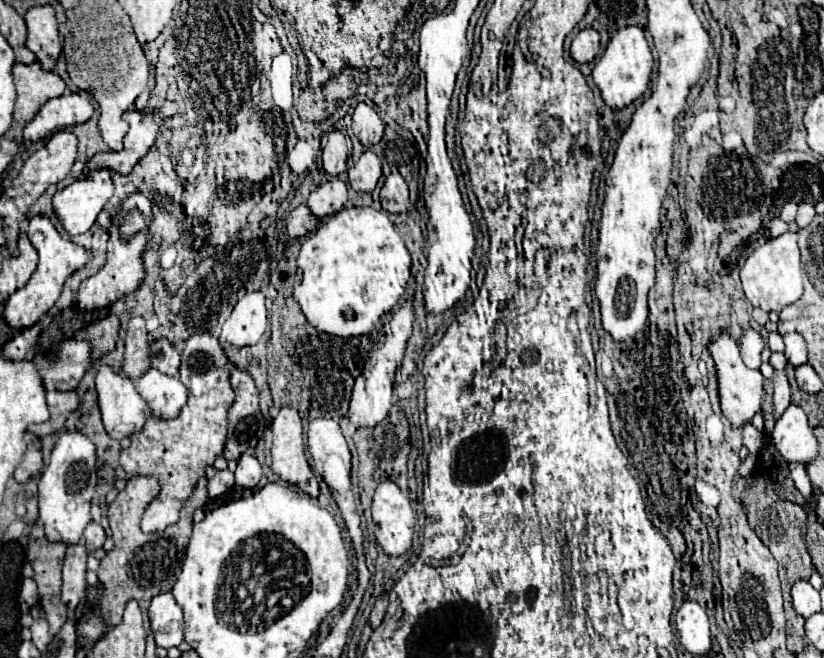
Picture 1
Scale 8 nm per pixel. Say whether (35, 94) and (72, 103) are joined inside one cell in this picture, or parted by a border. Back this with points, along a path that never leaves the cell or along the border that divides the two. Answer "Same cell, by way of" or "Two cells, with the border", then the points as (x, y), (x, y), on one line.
Two cells, with the border (24, 142), (24, 127), (33, 120), (35, 114), (51, 98), (62, 96), (67, 92)

